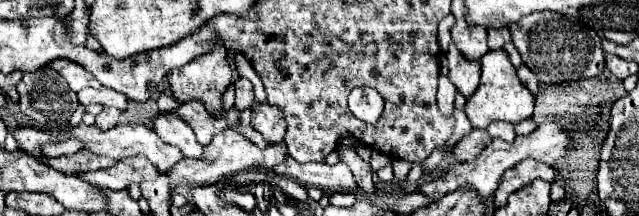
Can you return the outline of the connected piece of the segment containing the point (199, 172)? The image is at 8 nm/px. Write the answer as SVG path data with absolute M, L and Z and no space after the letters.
M222 129L220 133L216 133L216 137L212 137L210 145L204 147L204 155L200 159L188 161L182 159L172 167L170 173L170 185L212 185L218 183L222 179L232 177L234 173L240 171L250 171L250 169L274 169L278 163L282 163L288 157L288 149L282 143L272 143L266 149L260 149L258 145L252 145L252 141L248 141L242 133L238 133L236 129Z

